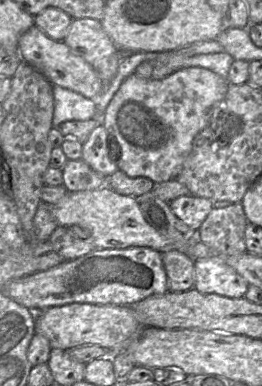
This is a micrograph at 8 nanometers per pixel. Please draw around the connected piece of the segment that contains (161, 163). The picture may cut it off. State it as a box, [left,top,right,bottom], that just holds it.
[100,67,229,184]

